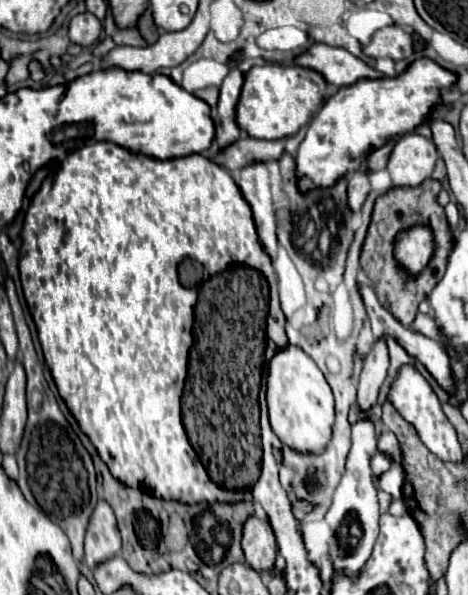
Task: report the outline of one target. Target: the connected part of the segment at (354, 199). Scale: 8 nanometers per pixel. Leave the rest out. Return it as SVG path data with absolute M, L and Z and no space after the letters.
M366 168L358 170L356 174L350 176L348 180L348 204L352 208L352 212L358 212L370 192L370 180L368 180L370 172Z

